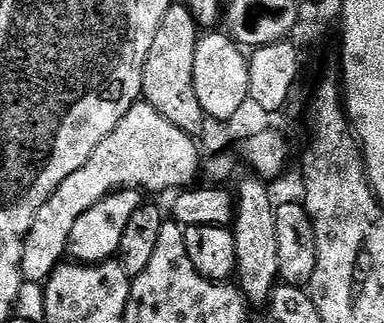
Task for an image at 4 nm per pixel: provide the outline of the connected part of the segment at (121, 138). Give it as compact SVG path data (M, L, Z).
M138 102L127 110L123 122L95 146L95 154L71 174L39 206L39 214L35 214L35 222L31 222L31 230L23 246L23 262L21 263L21 279L30 284L41 284L48 280L57 265L66 259L71 230L75 230L75 222L95 206L103 198L113 192L125 189L148 192L176 193L194 183L193 180L203 168L203 156L197 153L198 141L188 136L179 126L167 122L163 114L158 114L150 104Z

